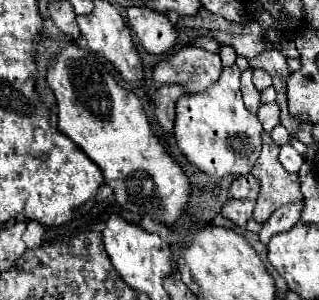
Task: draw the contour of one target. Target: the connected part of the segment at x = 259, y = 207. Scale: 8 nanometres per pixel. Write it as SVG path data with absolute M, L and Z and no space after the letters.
M265 131L261 137L263 151L251 171L251 175L261 183L261 191L253 211L257 223L265 223L281 205L297 203L303 199L299 189L299 175L285 171L279 163L279 145L275 145L271 135Z

